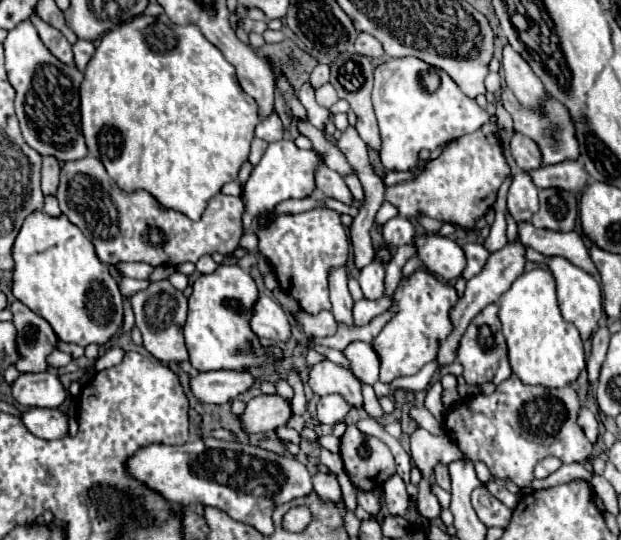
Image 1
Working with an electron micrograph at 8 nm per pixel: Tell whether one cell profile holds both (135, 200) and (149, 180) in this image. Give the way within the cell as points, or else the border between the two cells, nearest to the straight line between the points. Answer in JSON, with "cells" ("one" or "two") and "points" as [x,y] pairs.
{"cells":"two","points":[[107,172],[120,189],[124,189],[124,191],[147,191],[156,198],[156,201],[162,207],[176,211]]}

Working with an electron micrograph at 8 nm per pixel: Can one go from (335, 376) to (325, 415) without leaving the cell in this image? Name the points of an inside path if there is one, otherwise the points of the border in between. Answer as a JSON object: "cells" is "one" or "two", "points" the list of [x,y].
{"cells":"two","points":[[317,397],[323,394],[339,393],[340,395],[343,395],[346,398],[346,401],[348,401],[350,405],[352,405],[353,411]]}

